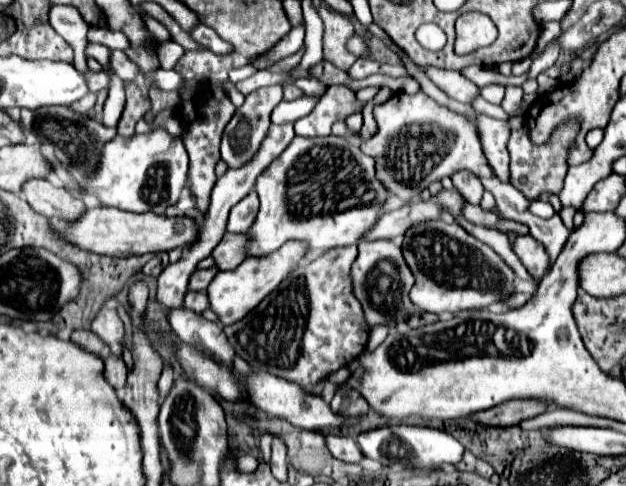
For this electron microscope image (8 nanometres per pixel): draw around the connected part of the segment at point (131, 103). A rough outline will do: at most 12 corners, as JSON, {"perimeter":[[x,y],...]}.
{"perimeter":[[126,83],[126,107],[118,135],[132,137],[136,121],[150,111],[134,83]]}

